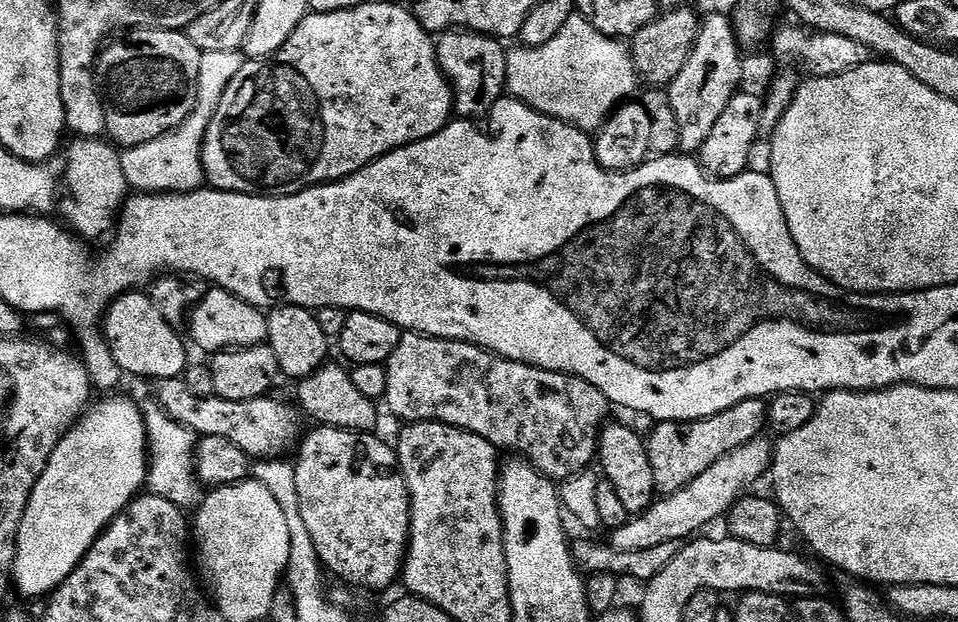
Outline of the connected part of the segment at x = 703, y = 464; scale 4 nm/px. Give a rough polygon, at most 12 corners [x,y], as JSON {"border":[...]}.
{"border":[[768,404],[662,420],[646,436],[654,486],[673,496],[761,439]]}

